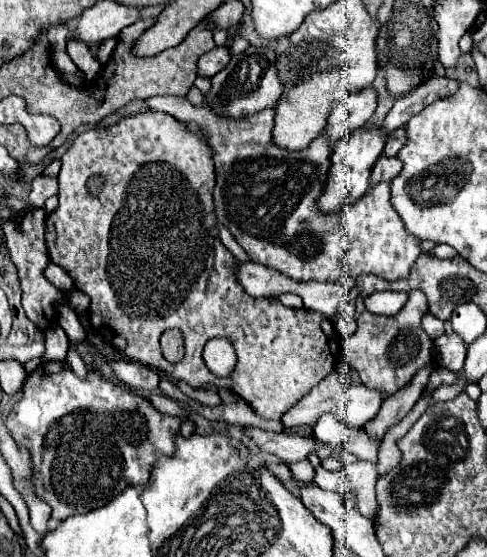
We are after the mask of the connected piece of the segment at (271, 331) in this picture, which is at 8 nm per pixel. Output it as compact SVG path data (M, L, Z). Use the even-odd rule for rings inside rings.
M146 111L146 113L138 113L132 117L124 117L120 123L106 127L106 129L90 129L80 133L72 145L68 147L68 151L62 155L62 169L60 169L60 205L54 213L50 213L46 217L46 247L50 253L50 259L54 263L58 263L60 267L64 267L74 279L76 279L76 289L90 295L92 305L90 305L90 323L92 329L102 333L108 341L114 341L116 337L116 349L120 349L126 357L148 365L156 371L166 371L174 377L174 381L184 379L190 387L194 389L202 389L206 385L216 385L216 387L224 387L228 391L234 391L236 395L240 395L258 417L264 419L274 419L278 421L292 405L296 405L306 393L310 393L310 389L314 385L318 385L326 375L330 375L334 371L336 365L336 357L340 355L340 337L338 331L334 327L334 323L324 317L322 313L310 311L310 309L290 309L286 305L282 305L276 299L266 299L266 297L250 297L242 285L236 279L236 267L238 267L238 259L222 245L220 237L218 237L218 227L216 227L216 215L214 215L214 203L212 203L212 189L214 189L214 161L212 161L212 147L208 145L202 129L198 125L188 125L182 123L178 119L174 119L168 113L156 113L156 111ZM90 177L102 177L104 183L98 191L98 195L90 193L88 187L88 179ZM166 329L180 329L184 335L184 359L180 363L170 363L164 359L162 349L160 349L160 337ZM214 337L226 337L236 351L236 365L234 371L228 377L216 377L208 371L204 359L202 359L202 349L204 345L214 339Z

